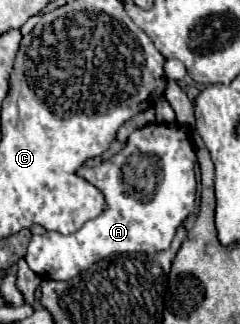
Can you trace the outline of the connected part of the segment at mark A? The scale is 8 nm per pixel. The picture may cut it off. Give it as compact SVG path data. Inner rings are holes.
M150 123L142 129L132 131L120 153L102 161L96 167L82 165L78 169L78 175L82 179L86 179L90 185L98 187L104 193L106 209L98 217L86 221L82 229L72 235L60 235L52 231L44 235L32 235L28 253L24 257L28 267L42 279L68 281L78 273L86 271L94 261L100 261L102 257L108 257L112 253L156 253L168 249L176 229L186 221L190 211L196 209L196 163L196 149L190 139L188 125ZM146 159L152 159L152 163L156 163L158 167L158 181L150 199L142 197L138 167L136 175L134 167L128 169L128 163L136 165Z

